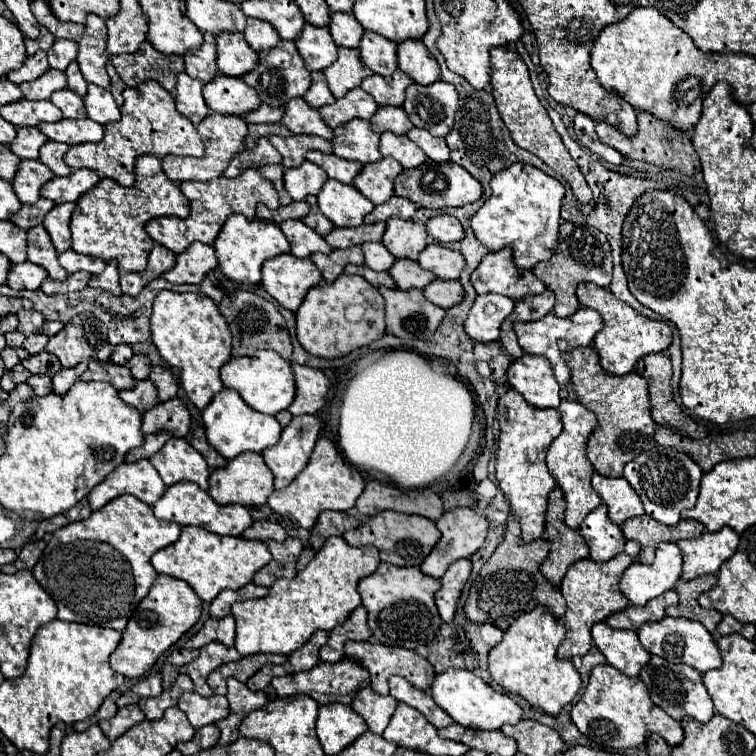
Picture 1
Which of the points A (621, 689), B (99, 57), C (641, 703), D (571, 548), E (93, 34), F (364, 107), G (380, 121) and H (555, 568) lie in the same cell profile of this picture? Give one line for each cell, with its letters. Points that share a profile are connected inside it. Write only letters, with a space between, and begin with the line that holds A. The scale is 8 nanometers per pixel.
A C
B E
D H
F
G

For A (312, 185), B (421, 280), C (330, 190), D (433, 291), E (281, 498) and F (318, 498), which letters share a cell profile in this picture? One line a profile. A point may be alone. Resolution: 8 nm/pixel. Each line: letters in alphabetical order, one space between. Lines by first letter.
A
B
C
D
E F

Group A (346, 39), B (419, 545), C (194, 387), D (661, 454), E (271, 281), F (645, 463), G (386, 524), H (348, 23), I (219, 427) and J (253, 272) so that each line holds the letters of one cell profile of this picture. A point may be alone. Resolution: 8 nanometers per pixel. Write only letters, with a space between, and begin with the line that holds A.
A H
B G
C
D F
E
I
J

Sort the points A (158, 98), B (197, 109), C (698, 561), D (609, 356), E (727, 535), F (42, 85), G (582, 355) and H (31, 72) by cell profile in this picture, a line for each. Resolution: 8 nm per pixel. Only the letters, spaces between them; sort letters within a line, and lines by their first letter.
A
B
C E
D
F
G
H

